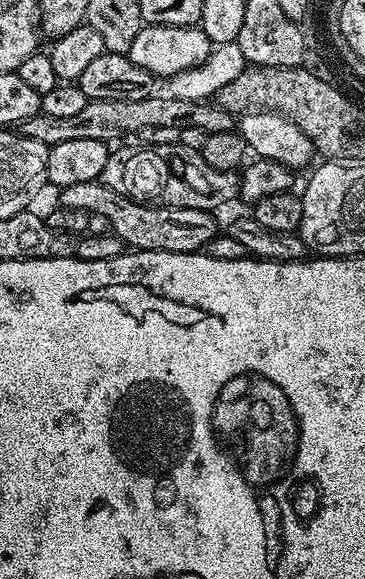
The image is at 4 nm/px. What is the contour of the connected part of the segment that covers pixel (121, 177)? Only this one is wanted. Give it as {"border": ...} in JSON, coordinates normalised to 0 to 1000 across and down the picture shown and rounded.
{"border":[[[490,245],[419,252],[414,249],[370,249],[340,252],[332,259],[310,257],[290,276],[290,290],[279,290],[271,313],[290,318],[290,325],[312,325],[334,339],[362,342],[373,349],[414,352],[419,356],[507,356],[534,363],[600,364],[600,356],[614,356],[658,332],[658,304],[641,294],[600,294],[575,290],[542,259],[496,252]]]}

